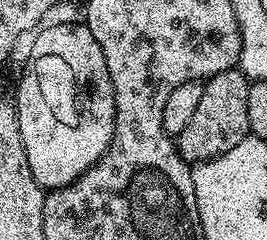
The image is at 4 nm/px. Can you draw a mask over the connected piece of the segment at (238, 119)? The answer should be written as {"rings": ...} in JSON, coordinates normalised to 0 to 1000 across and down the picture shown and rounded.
{"rings":[[[903,288],[843,296],[768,333],[772,383],[764,404],[749,404],[749,442],[734,454],[734,475],[659,571],[667,629],[700,663],[685,663],[700,683],[760,679],[824,654],[854,638],[854,621],[884,621],[884,604],[899,604],[899,588],[914,588],[936,558],[929,521],[936,350],[940,333],[921,325],[921,308]]]}

